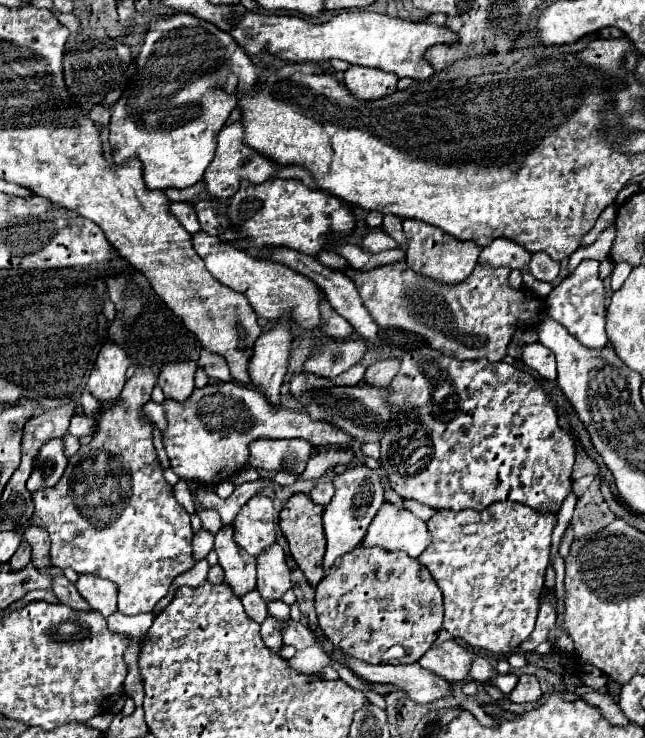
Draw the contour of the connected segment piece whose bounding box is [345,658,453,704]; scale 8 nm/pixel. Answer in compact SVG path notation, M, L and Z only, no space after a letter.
M347 658L347 666L365 678L367 682L385 682L395 684L397 688L405 690L405 694L417 704L429 704L439 698L445 698L453 692L453 686L443 678L435 676L433 672L421 668L419 664L379 664L371 666L361 660Z

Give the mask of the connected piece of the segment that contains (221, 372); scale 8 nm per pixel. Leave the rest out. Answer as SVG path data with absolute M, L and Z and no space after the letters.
M203 350L197 364L203 366L207 376L211 376L211 378L217 378L221 382L231 382L233 380L231 372L229 372L229 366L227 366L227 360L223 360L223 356L219 356L219 354Z

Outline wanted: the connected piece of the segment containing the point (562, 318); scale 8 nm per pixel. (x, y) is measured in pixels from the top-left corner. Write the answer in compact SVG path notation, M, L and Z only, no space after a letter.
M583 260L567 278L563 278L547 296L547 314L563 324L569 334L591 350L607 348L605 336L605 288L599 278L599 262Z

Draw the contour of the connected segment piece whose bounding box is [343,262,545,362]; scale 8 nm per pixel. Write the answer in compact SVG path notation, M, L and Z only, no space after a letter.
M405 262L379 266L367 273L345 271L343 274L355 282L355 288L359 290L363 306L369 310L377 326L403 328L407 332L419 334L435 350L443 352L443 356L457 358L457 360L487 358L487 360L499 362L505 356L513 330L517 326L533 326L539 322L539 318L545 316L545 304L541 302L541 298L525 290L511 290L507 286L509 268L479 268L477 266L463 284L455 284L455 286L445 286L445 284L435 284L431 280L423 280L423 276L407 270Z

